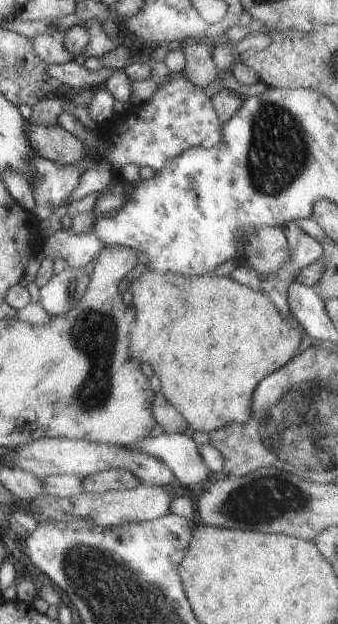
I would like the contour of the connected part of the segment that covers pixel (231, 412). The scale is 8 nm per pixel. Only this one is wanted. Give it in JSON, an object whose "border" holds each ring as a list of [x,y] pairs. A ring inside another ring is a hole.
{"border":[[[147,269],[130,283],[131,306],[137,316],[129,328],[129,355],[153,368],[161,380],[161,395],[193,431],[209,434],[223,424],[242,424],[249,420],[251,394],[257,382],[292,360],[305,343],[301,330],[283,319],[265,294],[224,275],[181,275]]]}

